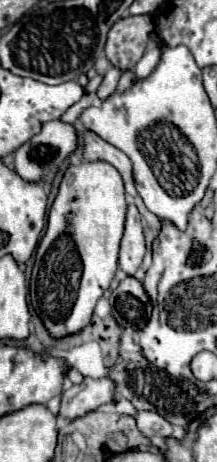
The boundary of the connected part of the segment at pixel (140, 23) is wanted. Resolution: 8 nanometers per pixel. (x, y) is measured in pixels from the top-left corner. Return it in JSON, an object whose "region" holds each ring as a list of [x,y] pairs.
{"region":[[[128,16],[118,20],[108,32],[106,58],[122,72],[132,70],[144,56],[152,30],[152,16]]]}

